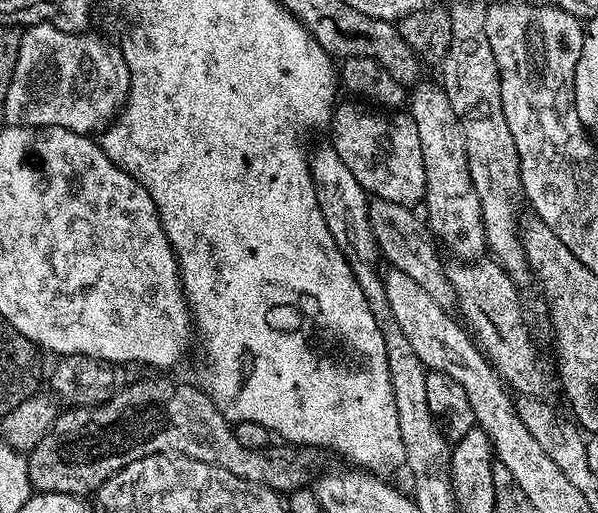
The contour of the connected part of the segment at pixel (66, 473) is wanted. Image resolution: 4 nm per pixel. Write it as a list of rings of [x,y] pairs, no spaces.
[[[165,376],[157,377],[161,378],[149,378],[146,382],[130,381],[101,406],[69,408],[65,410],[66,414],[65,411],[58,413],[55,424],[49,427],[43,440],[39,440],[39,444],[35,444],[35,448],[28,451],[32,489],[42,494],[89,496],[115,472],[127,468],[127,464],[135,460],[143,460],[143,456],[152,454],[182,454],[191,460],[227,468],[235,472],[235,476],[239,476],[244,482],[259,484],[268,490],[278,492],[299,490],[308,487],[314,481],[322,454],[318,447],[270,444],[264,450],[247,448],[244,444],[239,444],[239,440],[235,440],[229,419],[219,412],[219,408],[200,385],[188,386],[185,382],[168,382]]]

